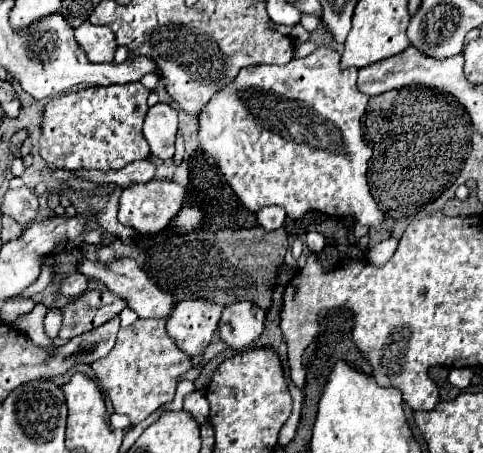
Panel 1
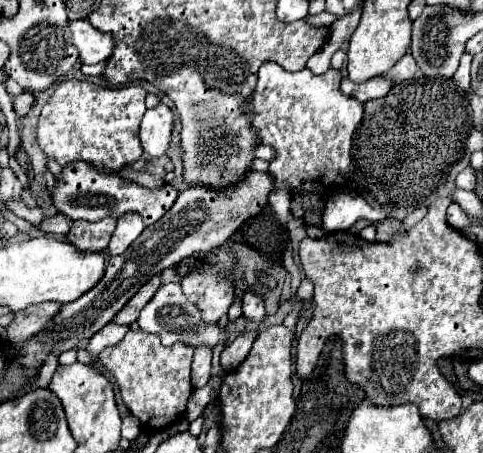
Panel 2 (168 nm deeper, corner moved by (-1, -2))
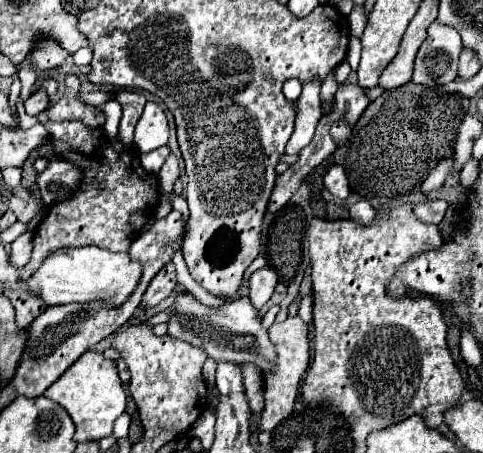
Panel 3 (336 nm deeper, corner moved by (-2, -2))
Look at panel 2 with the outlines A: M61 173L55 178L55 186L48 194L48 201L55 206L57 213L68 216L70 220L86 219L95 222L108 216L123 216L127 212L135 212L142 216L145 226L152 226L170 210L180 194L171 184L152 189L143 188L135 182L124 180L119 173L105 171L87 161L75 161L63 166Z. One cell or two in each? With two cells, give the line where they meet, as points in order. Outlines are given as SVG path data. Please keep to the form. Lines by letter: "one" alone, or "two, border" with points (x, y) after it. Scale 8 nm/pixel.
A: one

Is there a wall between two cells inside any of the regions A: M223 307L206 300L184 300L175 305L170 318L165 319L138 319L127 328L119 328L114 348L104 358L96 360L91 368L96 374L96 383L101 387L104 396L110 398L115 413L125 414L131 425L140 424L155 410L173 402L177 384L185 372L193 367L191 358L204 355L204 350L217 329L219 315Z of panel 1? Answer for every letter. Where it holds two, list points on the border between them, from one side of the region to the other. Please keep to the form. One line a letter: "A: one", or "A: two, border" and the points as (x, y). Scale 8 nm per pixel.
A: two, border (166, 320), (164, 326), (166, 334), (190, 358)

